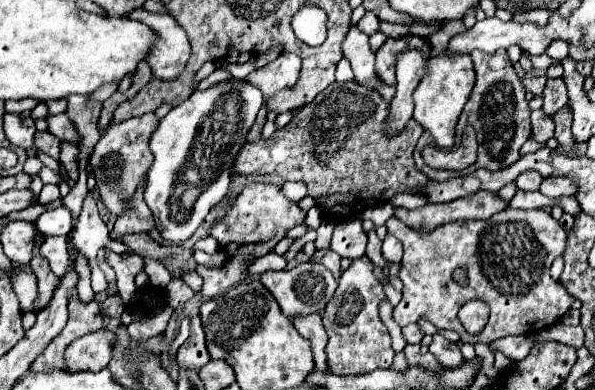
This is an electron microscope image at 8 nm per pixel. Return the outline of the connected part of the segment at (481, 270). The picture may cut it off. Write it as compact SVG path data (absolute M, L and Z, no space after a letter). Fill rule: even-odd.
M504 209L492 215L492 219L488 221L452 221L428 233L412 231L396 217L390 217L386 221L386 227L388 233L398 237L404 245L402 269L398 273L404 289L402 289L402 301L394 307L394 319L400 327L416 323L416 319L422 315L428 321L432 321L438 329L456 331L460 335L460 341L464 343L490 343L492 339L500 339L506 335L524 335L524 333L534 335L546 327L552 327L564 317L564 313L570 311L574 303L574 297L568 295L564 285L550 277L552 261L560 257L566 249L566 231L544 209L532 209L532 211ZM458 267L466 269L468 285L460 285L458 281L454 281L454 271ZM472 299L484 301L490 307L488 323L478 335L470 335L458 319L460 307Z

